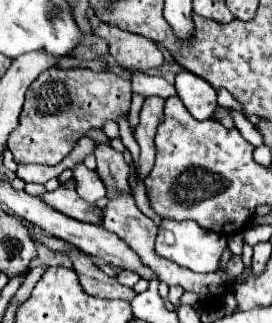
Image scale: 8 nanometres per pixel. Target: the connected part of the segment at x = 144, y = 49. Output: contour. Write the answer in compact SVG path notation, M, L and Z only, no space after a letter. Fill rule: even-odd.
M101 23L95 29L95 33L101 35L103 39L107 39L107 43L111 47L111 57L125 71L145 73L153 67L161 67L161 63L163 63L163 53L151 39L127 33L123 29L119 29L115 25L107 25L107 23Z

